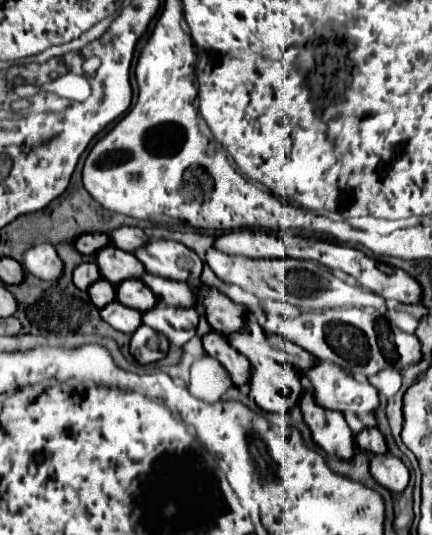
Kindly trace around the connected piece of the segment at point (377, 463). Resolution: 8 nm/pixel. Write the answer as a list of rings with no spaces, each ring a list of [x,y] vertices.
[[[390,452],[370,456],[370,474],[390,492],[402,492],[410,480],[404,462],[398,456],[392,456]]]

